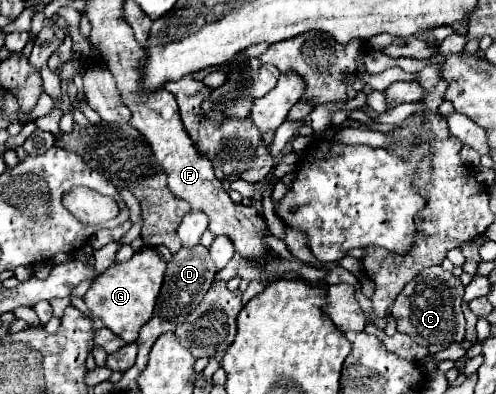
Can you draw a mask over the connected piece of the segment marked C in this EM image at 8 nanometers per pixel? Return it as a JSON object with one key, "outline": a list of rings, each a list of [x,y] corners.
{"outline":[[[428,267],[422,269],[420,275],[402,289],[398,299],[390,307],[390,313],[396,317],[400,333],[410,335],[416,343],[428,347],[430,353],[438,353],[464,339],[466,321],[460,307],[462,295],[464,285],[458,277],[454,277],[450,271],[444,271],[442,267]]]}

